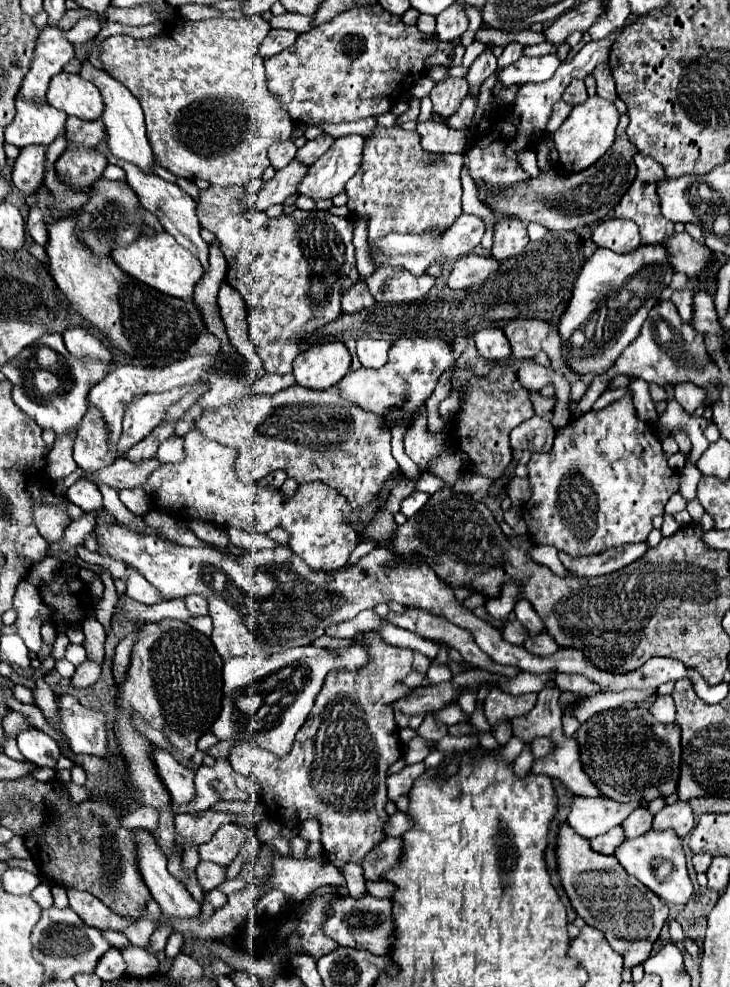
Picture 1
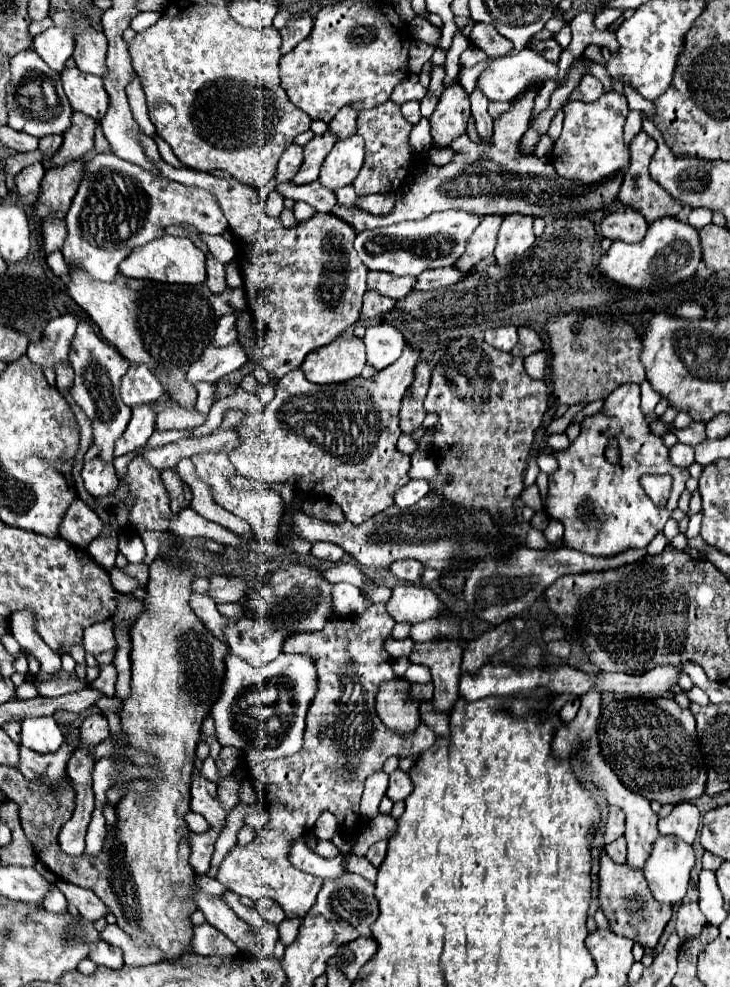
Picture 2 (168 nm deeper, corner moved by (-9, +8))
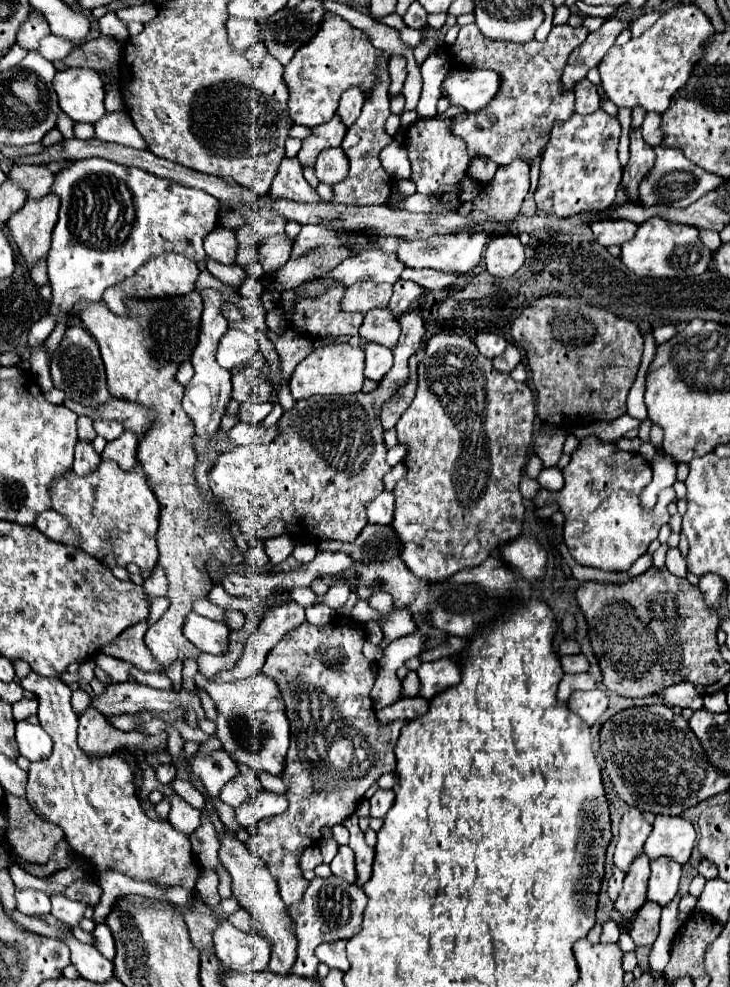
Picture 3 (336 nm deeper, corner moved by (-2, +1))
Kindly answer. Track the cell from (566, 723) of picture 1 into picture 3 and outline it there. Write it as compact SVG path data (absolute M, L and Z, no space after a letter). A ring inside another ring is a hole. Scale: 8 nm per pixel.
M601 689L575 691L569 699L569 709L579 715L587 725L597 723L599 715L607 709L607 695Z

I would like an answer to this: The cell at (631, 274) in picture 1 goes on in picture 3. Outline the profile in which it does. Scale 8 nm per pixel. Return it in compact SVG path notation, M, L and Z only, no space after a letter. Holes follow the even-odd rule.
M651 217L639 225L635 237L621 247L621 263L637 277L693 277L701 275L711 261L711 251L699 241L699 229L675 225L661 217Z

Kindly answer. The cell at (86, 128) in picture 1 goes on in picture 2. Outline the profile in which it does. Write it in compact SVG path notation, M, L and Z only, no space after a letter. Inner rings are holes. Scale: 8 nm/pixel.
M74 112L70 120L72 120L72 124L64 134L64 142L50 160L52 168L62 168L72 160L82 160L94 148L96 120L92 120L84 114L78 114L78 112Z

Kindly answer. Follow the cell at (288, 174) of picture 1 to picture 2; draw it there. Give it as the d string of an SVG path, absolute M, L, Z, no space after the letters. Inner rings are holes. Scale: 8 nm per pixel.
M328 130L326 134L314 136L306 146L304 146L304 164L302 170L298 172L298 178L294 178L294 184L308 184L318 178L320 166L332 146L338 142L338 138Z

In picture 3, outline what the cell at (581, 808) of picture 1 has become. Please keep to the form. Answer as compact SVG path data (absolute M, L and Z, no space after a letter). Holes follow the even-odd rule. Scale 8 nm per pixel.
M631 807L627 813L621 815L619 839L613 853L613 861L621 871L629 869L631 859L643 849L643 843L649 837L649 833L651 833L651 825L643 819L637 807Z

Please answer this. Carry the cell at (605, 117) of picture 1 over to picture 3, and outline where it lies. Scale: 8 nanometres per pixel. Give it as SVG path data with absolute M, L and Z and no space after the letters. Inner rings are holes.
M601 109L591 115L573 113L567 121L559 121L551 131L551 141L541 161L539 187L535 191L537 211L567 217L583 211L607 209L615 201L615 191L623 175L617 157L619 135L619 119Z

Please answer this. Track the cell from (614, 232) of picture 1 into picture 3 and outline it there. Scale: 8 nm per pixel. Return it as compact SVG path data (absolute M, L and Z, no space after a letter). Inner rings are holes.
M605 219L591 223L591 231L599 245L609 247L609 245L623 245L631 241L631 237L635 237L637 233L637 225L625 219Z

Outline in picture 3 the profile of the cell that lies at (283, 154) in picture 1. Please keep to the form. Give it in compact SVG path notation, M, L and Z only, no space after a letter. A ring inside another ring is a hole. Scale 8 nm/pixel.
M285 157L279 165L279 171L271 183L269 189L271 197L283 197L283 199L291 199L291 201L299 201L299 203L313 203L313 201L321 201L317 191L309 187L309 183L303 177L303 169L297 157Z

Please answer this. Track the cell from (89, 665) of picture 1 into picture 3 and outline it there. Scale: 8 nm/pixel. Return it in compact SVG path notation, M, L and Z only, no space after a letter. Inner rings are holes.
M23 699L13 703L13 717L15 721L21 721L29 715L37 715L37 701L35 699Z

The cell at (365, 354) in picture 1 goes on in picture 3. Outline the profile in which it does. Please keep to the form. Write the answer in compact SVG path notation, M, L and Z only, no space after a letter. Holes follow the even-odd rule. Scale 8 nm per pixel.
M363 345L365 351L365 377L373 381L381 381L383 375L393 365L393 353L389 349L383 349L383 345Z

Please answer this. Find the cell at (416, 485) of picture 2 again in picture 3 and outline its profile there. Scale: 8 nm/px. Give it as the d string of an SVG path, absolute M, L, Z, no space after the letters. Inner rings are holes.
M383 491L379 497L375 497L369 507L367 507L367 515L369 515L369 523L381 523L387 525L391 523L391 517L395 513L395 495L391 491Z

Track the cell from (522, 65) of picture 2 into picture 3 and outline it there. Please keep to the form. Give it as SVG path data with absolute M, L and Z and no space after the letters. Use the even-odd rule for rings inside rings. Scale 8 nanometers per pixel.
M459 69L445 77L441 89L453 105L477 111L489 105L499 91L499 73L491 69Z

